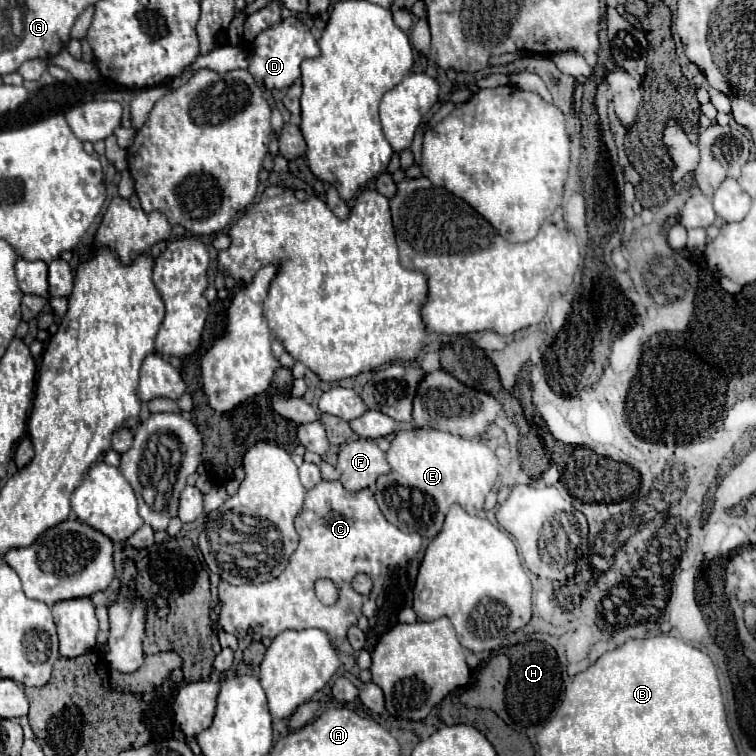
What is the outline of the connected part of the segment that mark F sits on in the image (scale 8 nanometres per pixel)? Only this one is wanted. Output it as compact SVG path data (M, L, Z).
M355 440L339 450L337 470L343 486L351 492L357 492L373 486L377 476L387 474L391 468L385 460L385 454L373 440Z

